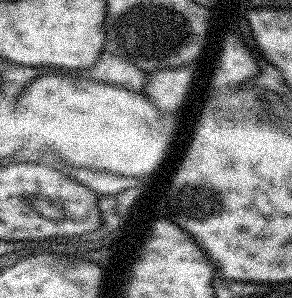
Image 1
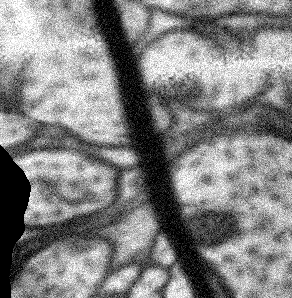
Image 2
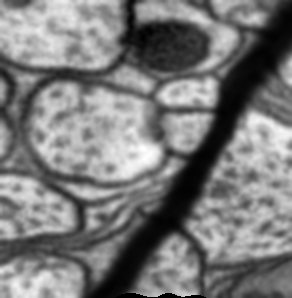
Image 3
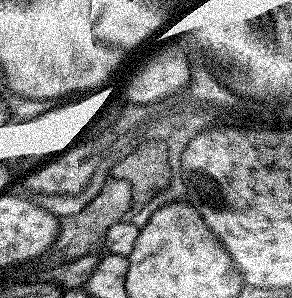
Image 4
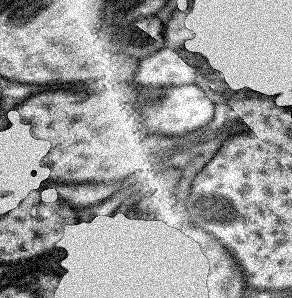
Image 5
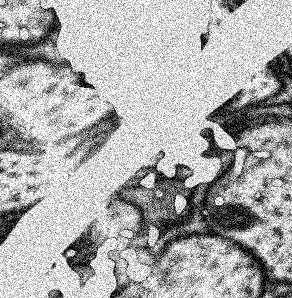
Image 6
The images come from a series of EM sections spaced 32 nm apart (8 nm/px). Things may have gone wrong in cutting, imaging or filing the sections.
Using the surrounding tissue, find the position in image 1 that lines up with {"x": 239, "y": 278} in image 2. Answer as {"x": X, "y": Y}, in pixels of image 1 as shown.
{"x": 229, "y": 252}

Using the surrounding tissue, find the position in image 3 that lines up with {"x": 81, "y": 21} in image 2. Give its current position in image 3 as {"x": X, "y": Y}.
{"x": 109, "y": 48}

